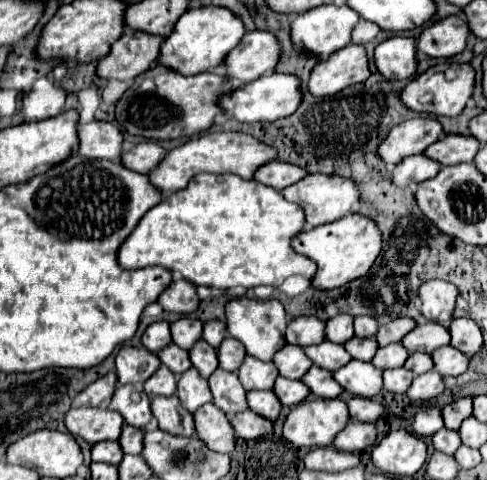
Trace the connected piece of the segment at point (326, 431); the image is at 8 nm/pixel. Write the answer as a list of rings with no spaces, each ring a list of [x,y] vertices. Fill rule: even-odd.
[[[342,398],[304,400],[294,406],[282,428],[282,436],[298,448],[332,446],[334,434],[348,424],[348,410]]]

